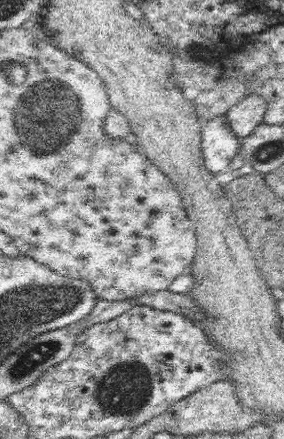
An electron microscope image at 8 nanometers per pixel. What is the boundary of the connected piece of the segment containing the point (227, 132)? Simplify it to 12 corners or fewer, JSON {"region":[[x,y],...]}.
{"region":[[226,116],[204,122],[201,150],[216,175],[238,153],[238,136]]}

